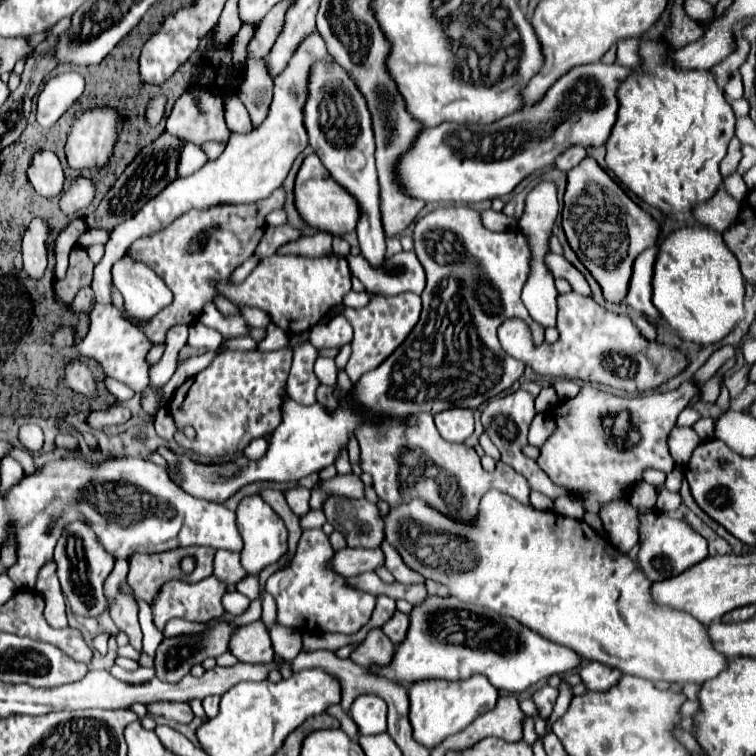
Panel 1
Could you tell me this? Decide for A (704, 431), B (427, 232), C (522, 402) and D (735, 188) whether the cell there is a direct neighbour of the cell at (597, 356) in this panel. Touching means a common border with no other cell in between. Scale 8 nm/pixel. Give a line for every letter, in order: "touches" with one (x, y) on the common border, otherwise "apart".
A: apart
B: touches (529, 332)
C: apart
D: apart

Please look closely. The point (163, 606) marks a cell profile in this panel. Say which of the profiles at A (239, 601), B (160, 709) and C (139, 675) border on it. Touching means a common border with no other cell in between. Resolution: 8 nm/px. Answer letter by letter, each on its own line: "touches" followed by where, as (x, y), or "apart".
A: touches (221, 603)
B: apart
C: apart

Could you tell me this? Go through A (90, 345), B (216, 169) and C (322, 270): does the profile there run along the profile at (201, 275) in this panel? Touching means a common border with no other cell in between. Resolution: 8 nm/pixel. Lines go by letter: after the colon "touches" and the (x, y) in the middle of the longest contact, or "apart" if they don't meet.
A: touches (133, 325)
B: touches (200, 209)
C: touches (216, 284)

